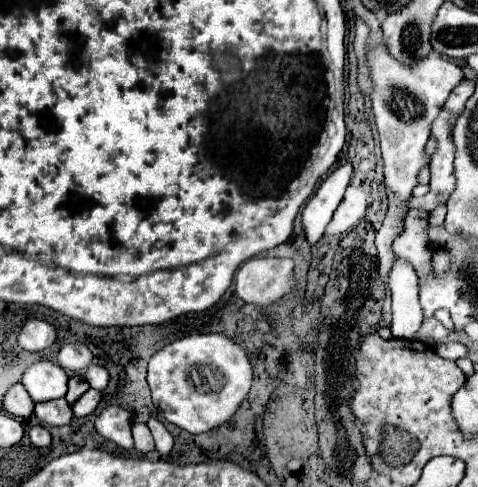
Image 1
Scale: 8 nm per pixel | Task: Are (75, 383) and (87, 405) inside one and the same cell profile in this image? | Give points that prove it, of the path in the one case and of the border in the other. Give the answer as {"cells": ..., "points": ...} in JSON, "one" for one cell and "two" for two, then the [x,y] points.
{"cells":"two","points":[[72,407],[79,399],[81,399],[83,395],[85,395],[85,393],[90,388]]}

